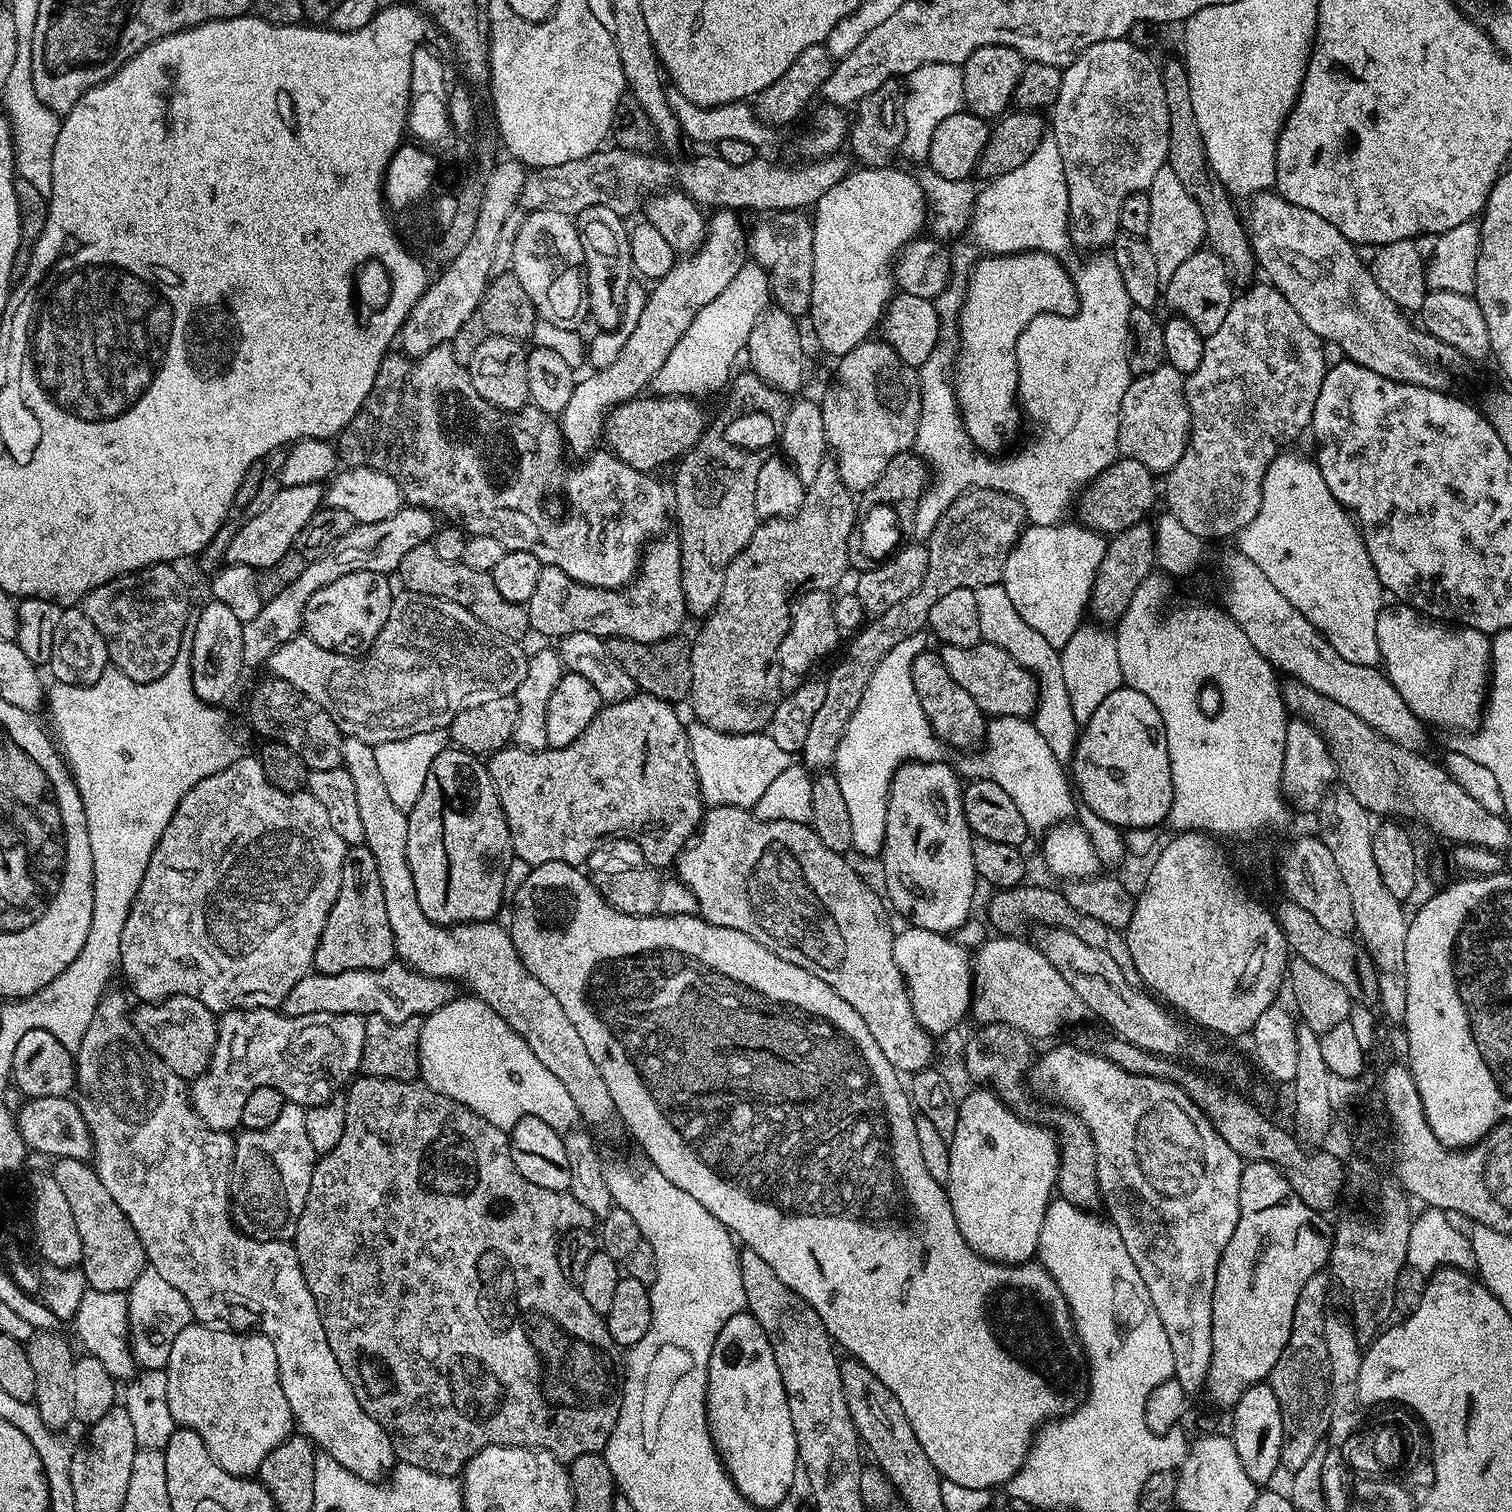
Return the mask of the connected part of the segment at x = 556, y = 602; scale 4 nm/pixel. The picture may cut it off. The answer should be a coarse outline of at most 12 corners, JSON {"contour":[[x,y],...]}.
{"contour":[[680,541],[645,547],[636,579],[595,588],[543,565],[531,631],[673,639],[689,611]]}

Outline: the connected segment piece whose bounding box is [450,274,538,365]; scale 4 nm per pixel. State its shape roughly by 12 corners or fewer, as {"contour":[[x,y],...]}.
{"contour":[[511,274],[493,276],[452,341],[467,365],[486,338],[531,337],[538,317]]}

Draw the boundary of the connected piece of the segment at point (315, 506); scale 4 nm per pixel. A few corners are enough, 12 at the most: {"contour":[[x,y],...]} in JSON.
{"contour":[[324,484],[283,487],[237,527],[225,561],[257,570],[293,551]]}

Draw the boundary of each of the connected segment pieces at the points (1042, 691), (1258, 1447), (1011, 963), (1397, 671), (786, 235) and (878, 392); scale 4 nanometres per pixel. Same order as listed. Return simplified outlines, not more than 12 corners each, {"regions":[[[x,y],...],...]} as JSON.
{"regions":[[[1016,616],[1004,650],[1037,680],[1032,721],[1060,763],[1080,725],[1059,649]],[[1271,1383],[1232,1405],[1230,1435],[1258,1486],[1281,1471],[1282,1410]],[[1016,934],[972,956],[971,1019],[1033,1041],[1089,1019]],[[1403,602],[1380,664],[1425,725],[1481,727],[1492,642]],[[769,215],[750,252],[770,296],[797,318],[812,306],[812,222]],[[880,338],[819,401],[853,494],[916,443],[920,374]]]}

